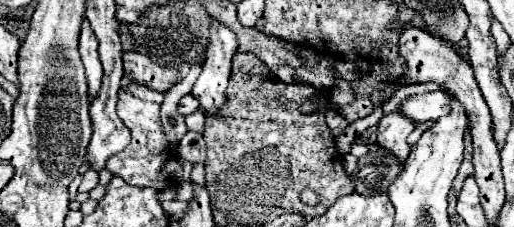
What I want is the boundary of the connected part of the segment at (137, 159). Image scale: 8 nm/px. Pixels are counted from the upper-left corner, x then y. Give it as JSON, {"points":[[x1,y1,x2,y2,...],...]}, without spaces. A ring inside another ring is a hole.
{"points":[[119,89,119,103,117,103,117,115,125,123,125,127,131,131,131,143,123,149,123,153,113,155,107,161,107,169,113,175,119,175,125,183,137,185,137,187,153,187,157,191,163,191,167,187,173,187,175,181,171,175,163,171,163,165,173,159,173,153,169,151,169,141,165,139,161,121,159,121,159,105,147,103,143,99,133,97,131,93]]}

